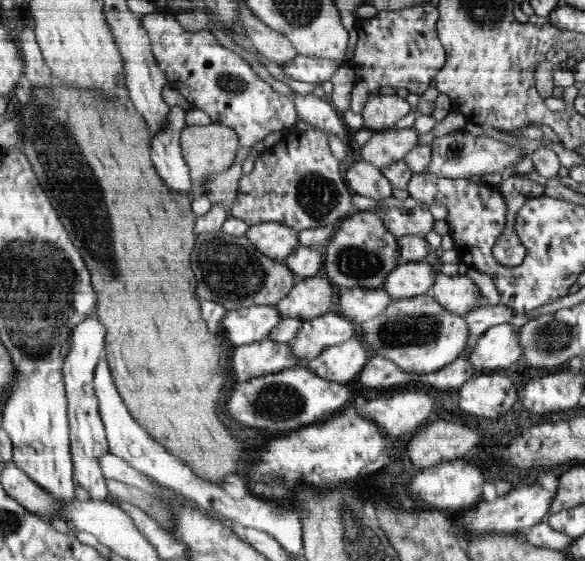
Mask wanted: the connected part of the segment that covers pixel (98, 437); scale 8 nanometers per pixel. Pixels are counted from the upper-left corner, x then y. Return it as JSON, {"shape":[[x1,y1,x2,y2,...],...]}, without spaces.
{"shape":[[93,312,74,328,71,348,62,368,66,396,69,400,67,412,70,419,70,450,73,452,74,479,78,480,79,487,87,489,91,500,97,501,110,499,107,480,99,465,99,457,110,450,106,430,99,414,99,401,93,388,95,368,104,349,103,340,105,340,105,326,97,320,97,314]]}

